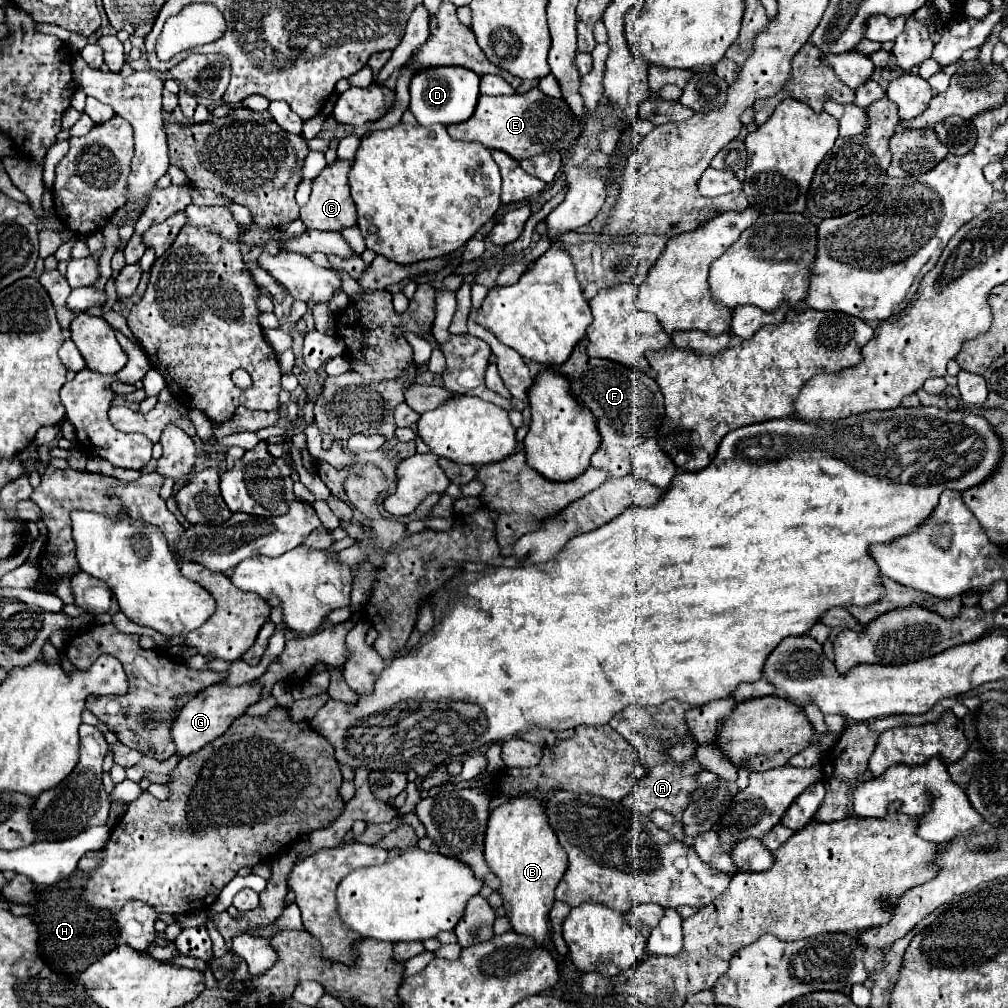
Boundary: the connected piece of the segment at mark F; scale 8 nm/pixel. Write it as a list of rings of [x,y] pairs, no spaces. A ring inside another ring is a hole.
[[[582,341],[574,347],[566,363],[552,367],[558,375],[566,377],[570,383],[572,397],[596,419],[602,445],[590,459],[590,467],[606,469],[614,477],[624,477],[630,473],[630,453],[636,445],[644,443],[658,433],[664,419],[664,395],[658,383],[648,373],[636,373],[614,361],[594,361],[586,353]]]

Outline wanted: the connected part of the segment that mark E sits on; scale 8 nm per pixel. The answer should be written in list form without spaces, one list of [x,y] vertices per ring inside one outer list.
[[[532,87],[526,93],[512,93],[500,97],[480,95],[474,115],[464,123],[448,125],[448,133],[454,139],[478,141],[488,149],[500,149],[516,161],[524,161],[546,151],[570,149],[582,137],[584,123],[572,113],[572,109],[562,97],[552,99],[544,95],[538,87]]]

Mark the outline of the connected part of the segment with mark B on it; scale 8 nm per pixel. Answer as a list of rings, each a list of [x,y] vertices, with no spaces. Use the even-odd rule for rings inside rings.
[[[516,797],[490,813],[484,837],[484,859],[500,879],[498,893],[504,901],[512,931],[536,939],[536,945],[544,945],[548,939],[548,913],[554,905],[554,889],[568,867],[568,857],[550,829],[540,801]]]

